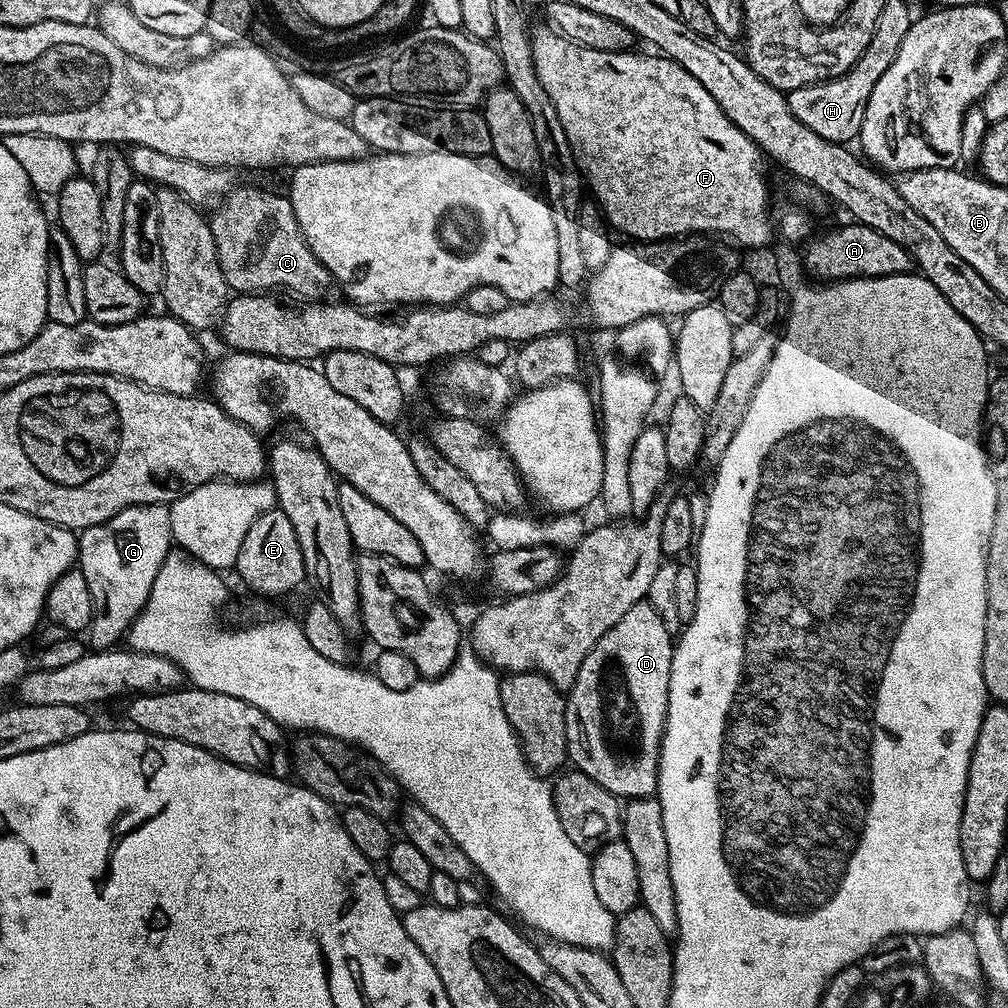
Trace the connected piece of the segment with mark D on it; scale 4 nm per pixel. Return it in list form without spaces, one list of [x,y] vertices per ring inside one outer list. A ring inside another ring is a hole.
[[[647,602],[630,606],[630,610],[626,610],[626,614],[622,614],[622,618],[618,618],[614,627],[606,634],[602,634],[602,638],[598,638],[598,642],[592,647],[590,654],[586,654],[586,658],[578,670],[578,678],[566,692],[566,703],[564,705],[566,710],[566,738],[568,739],[568,755],[571,763],[576,763],[573,765],[579,771],[585,772],[590,778],[594,778],[594,782],[598,782],[598,786],[606,786],[606,790],[610,790],[610,794],[623,798],[625,801],[642,800],[656,796],[656,783],[660,773],[660,743],[664,737],[664,723],[668,713],[668,687],[670,686],[673,647],[674,636],[667,632],[662,618],[658,616],[658,611],[655,610],[654,606]]]

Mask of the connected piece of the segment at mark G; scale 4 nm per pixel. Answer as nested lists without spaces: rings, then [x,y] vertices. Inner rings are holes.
[[[133,504],[114,514],[106,522],[83,529],[78,536],[78,571],[90,586],[93,609],[98,610],[98,618],[93,619],[86,629],[86,644],[91,651],[107,652],[115,649],[116,644],[125,639],[132,623],[146,606],[150,590],[161,570],[162,562],[172,550],[173,538],[170,526],[170,510],[164,504]]]

